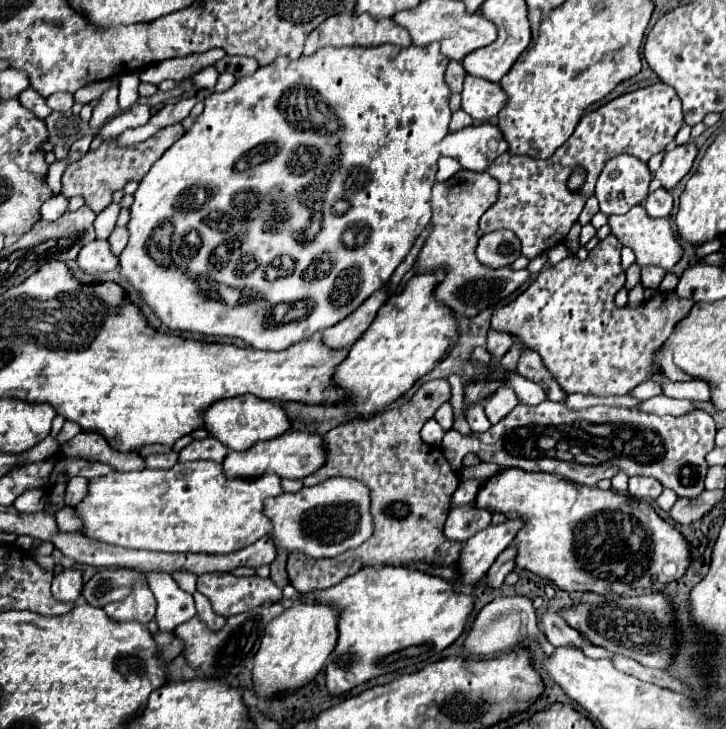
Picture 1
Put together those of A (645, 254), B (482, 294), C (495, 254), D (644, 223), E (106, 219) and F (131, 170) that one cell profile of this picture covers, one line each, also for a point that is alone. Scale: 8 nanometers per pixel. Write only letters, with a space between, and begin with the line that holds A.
A D
B
C
E
F

